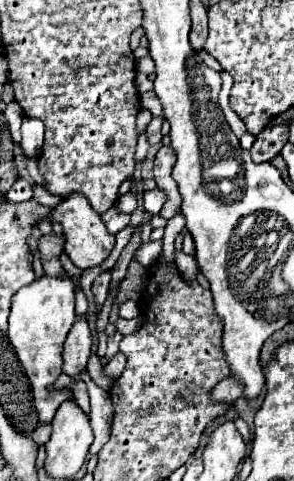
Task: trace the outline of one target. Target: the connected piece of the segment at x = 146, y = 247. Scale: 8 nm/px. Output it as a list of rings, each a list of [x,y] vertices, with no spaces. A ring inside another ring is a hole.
[[[159,240],[159,242],[147,242],[147,244],[143,244],[143,246],[137,250],[135,260],[141,262],[145,268],[149,268],[149,264],[159,258],[161,248],[163,248],[162,240]]]

